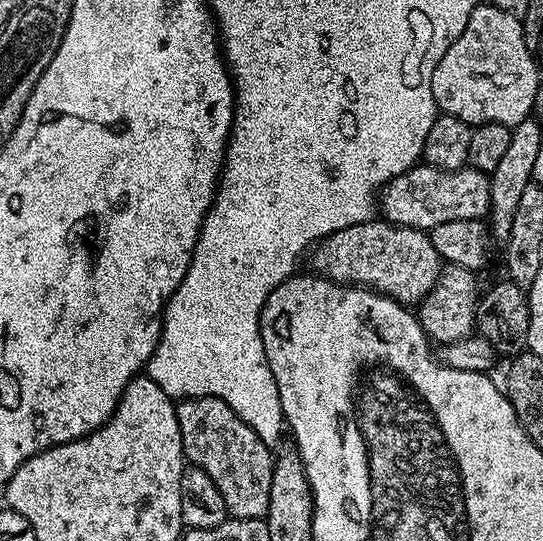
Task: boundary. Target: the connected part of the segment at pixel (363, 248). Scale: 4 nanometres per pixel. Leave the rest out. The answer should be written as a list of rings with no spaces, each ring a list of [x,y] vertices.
[[[373,218],[365,224],[346,226],[346,230],[331,232],[315,248],[312,264],[317,268],[313,268],[317,273],[333,282],[347,282],[391,296],[405,306],[419,305],[438,282],[442,270],[440,255],[434,250],[432,237],[427,231],[402,228],[383,218]]]

